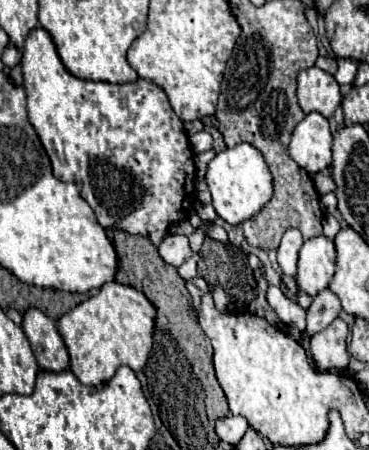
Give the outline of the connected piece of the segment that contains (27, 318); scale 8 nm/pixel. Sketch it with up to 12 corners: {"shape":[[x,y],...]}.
{"shape":[[41,310],[23,314],[23,332],[45,372],[69,370],[57,324]]}

